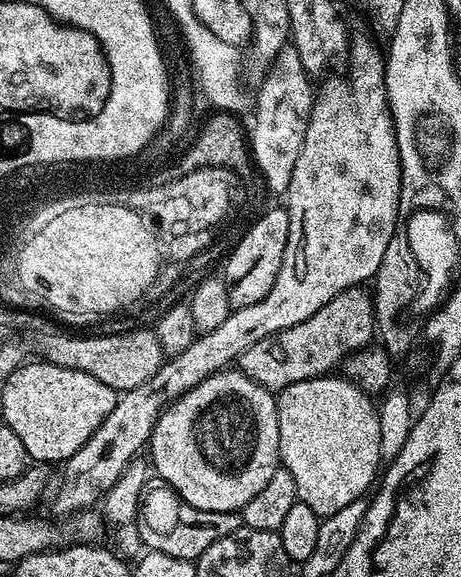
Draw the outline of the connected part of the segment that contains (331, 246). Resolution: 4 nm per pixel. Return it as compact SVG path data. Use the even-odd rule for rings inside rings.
M369 41L352 42L351 48L347 53L347 62L349 61L349 74L346 77L330 76L330 81L322 80L319 88L316 90L313 98L313 106L311 107L311 115L307 123L307 135L303 139L303 151L299 151L299 159L295 159L295 171L291 175L291 183L289 184L289 191L287 200L287 212L289 215L289 234L287 235L287 247L283 255L283 263L279 267L279 275L275 275L275 283L271 287L271 291L259 303L251 303L242 309L235 309L230 311L223 323L219 324L213 331L207 331L196 337L191 343L191 347L187 347L187 351L182 353L172 354L159 367L159 371L155 371L155 375L151 375L151 379L147 379L147 383L139 383L139 387L134 389L126 389L118 396L115 407L111 411L111 415L107 415L107 419L103 419L103 423L99 423L99 427L95 431L95 435L91 435L91 439L87 439L87 443L83 443L83 447L79 447L79 451L75 451L75 455L71 455L60 466L61 469L52 474L48 485L45 487L45 495L43 498L44 504L49 504L49 509L54 518L60 519L69 516L70 513L80 513L83 509L93 509L94 506L104 498L105 493L110 487L123 475L123 471L129 466L130 461L138 456L137 453L146 448L149 443L149 436L153 434L153 425L157 422L157 416L166 409L176 397L182 397L185 392L191 387L195 387L199 383L203 383L203 379L207 379L212 373L220 373L222 369L228 369L236 362L241 354L247 351L247 347L251 347L254 343L259 343L259 339L267 339L267 335L283 331L287 327L295 327L299 323L303 323L303 319L311 319L311 315L315 315L315 311L319 311L319 307L323 307L327 303L331 303L331 299L335 299L335 295L345 293L348 289L356 289L372 282L380 264L383 263L383 255L386 254L387 245L392 239L393 233L398 232L399 221L397 225L397 208L401 205L401 192L403 186L401 183L400 173L400 159L399 147L396 146L396 133L393 126L392 113L389 110L387 91L385 90L385 57L382 50L377 50L375 46Z

